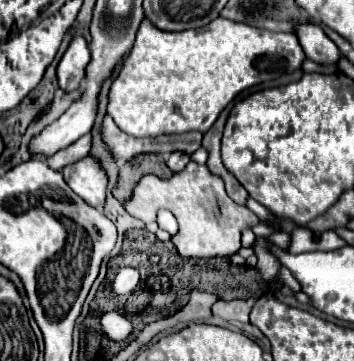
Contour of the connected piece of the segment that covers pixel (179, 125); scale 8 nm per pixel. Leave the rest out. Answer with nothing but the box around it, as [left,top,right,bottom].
[108,18,306,136]

